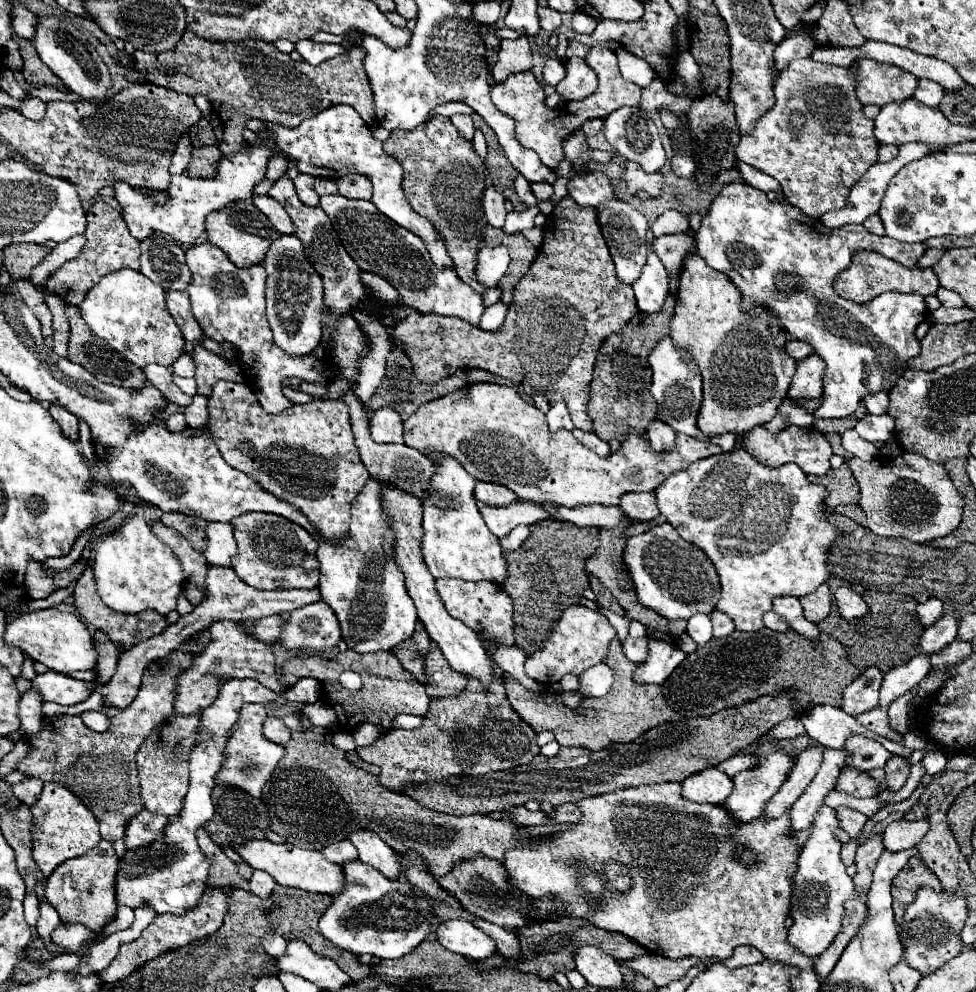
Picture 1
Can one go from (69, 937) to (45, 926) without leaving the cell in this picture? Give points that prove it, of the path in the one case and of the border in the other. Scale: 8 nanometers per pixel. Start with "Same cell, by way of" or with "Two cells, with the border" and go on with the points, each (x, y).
Two cells, with the border (62, 923), (52, 933), (52, 939), (53, 942), (57, 943), (57, 946), (59, 946), (59, 948), (62, 948), (64, 950), (64, 953)

